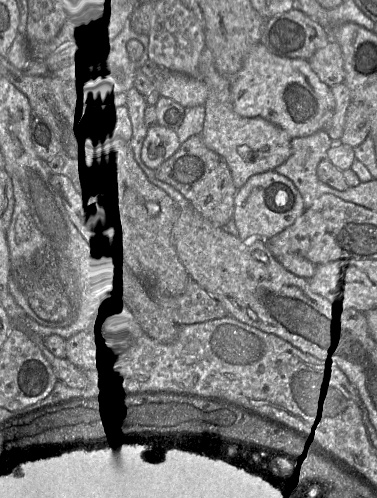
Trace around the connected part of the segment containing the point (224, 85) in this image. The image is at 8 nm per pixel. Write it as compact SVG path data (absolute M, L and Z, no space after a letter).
M205 48L199 60L198 76L208 88L205 102L205 120L200 136L204 144L220 155L227 163L234 185L239 189L253 175L274 170L291 155L291 139L288 133L261 117L242 117L232 107L230 79L218 73L211 51Z

